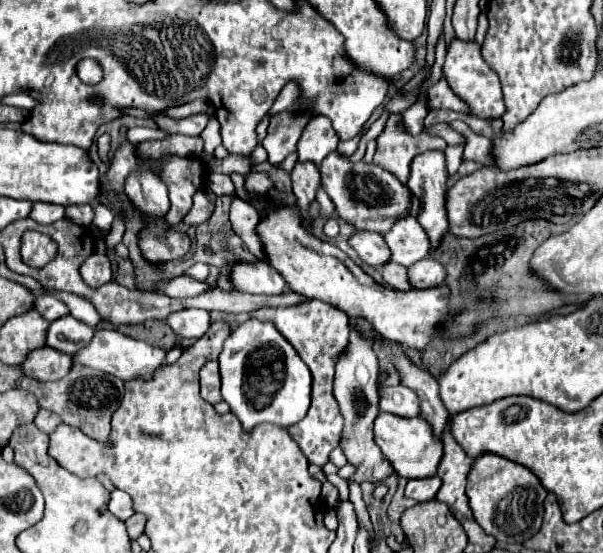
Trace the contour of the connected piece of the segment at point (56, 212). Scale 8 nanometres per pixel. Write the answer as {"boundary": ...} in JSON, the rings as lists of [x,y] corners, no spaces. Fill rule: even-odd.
{"boundary":[[[35,203],[31,209],[31,219],[41,223],[41,225],[49,225],[55,223],[59,219],[63,219],[65,209],[61,205],[51,205],[51,203]]]}

